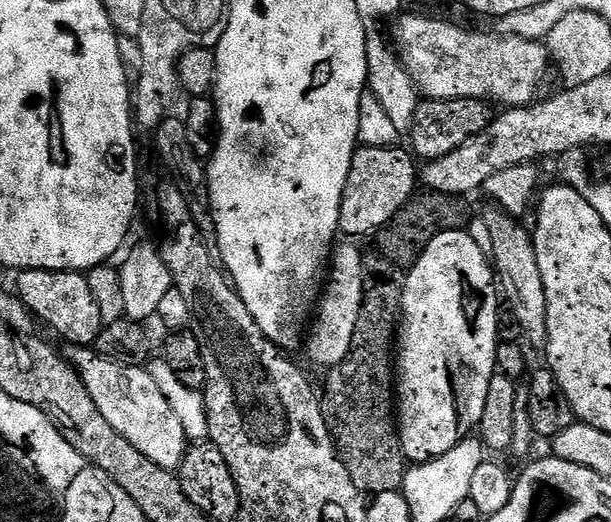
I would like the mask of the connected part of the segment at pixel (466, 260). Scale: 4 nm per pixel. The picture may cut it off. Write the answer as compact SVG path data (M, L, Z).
M446 234L436 239L431 249L424 254L420 266L408 270L408 279L404 282L404 290L399 295L400 317L398 319L398 337L394 342L394 406L398 411L398 433L400 435L400 451L409 463L428 462L431 458L445 454L469 437L477 429L479 420L486 408L487 389L490 387L492 375L497 373L495 352L498 339L496 336L495 314L498 307L498 286L494 281L494 266L486 253L485 247L477 248L463 234Z

